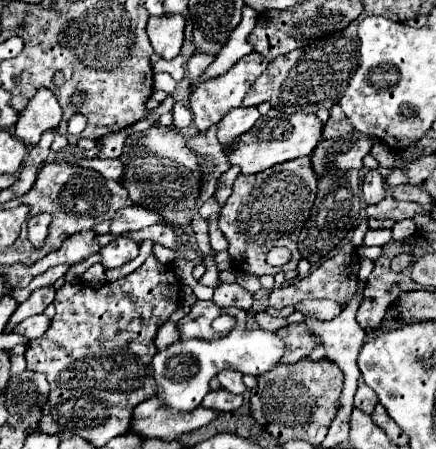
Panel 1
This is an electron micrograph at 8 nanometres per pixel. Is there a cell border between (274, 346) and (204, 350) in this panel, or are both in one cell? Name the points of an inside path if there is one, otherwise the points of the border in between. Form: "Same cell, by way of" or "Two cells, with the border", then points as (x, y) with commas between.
Same cell, by way of (239, 345)

